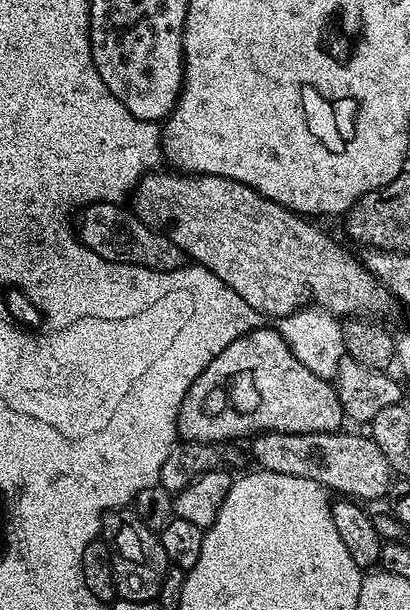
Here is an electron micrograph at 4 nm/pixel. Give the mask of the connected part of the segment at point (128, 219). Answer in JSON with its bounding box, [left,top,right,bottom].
[78,200,184,270]

